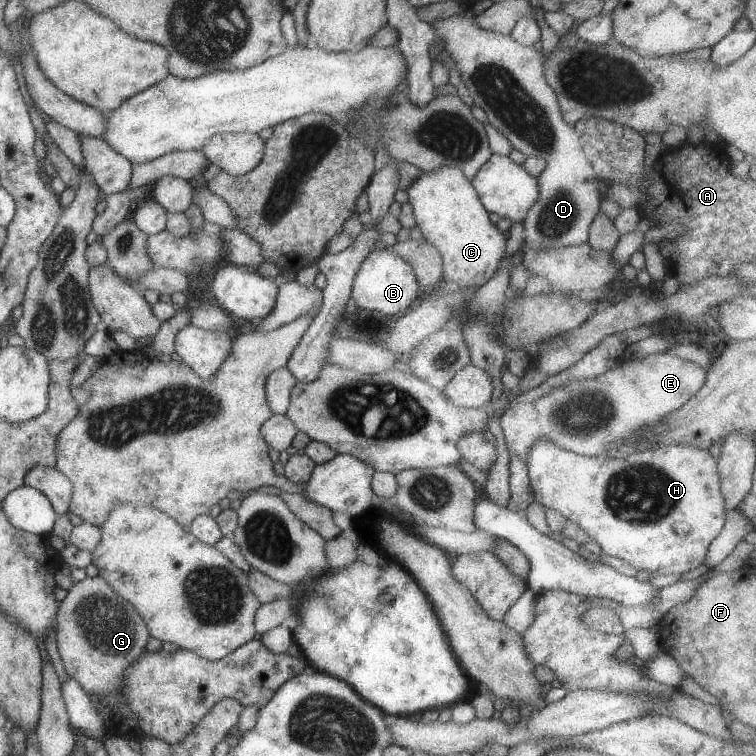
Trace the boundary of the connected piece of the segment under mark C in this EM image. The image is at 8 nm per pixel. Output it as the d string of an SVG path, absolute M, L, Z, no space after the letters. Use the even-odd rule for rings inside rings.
M452 166L421 171L405 192L411 205L415 225L422 237L441 256L442 282L455 282L458 288L484 285L498 269L505 254L503 233L489 222L471 181Z

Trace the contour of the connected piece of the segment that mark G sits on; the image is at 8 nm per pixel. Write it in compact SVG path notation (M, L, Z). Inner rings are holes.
M98 574L86 576L66 587L65 598L55 615L55 636L58 653L65 672L90 696L104 707L116 709L125 670L145 651L149 631L140 614L113 592ZM108 704L108 706L107 706Z

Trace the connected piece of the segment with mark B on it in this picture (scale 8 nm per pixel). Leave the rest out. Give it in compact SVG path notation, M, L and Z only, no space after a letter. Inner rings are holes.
M383 244L383 250L372 250L372 253L359 265L352 287L350 298L355 302L357 310L387 314L387 318L405 314L415 306L422 296L417 296L420 290L416 276L404 259L394 256Z

